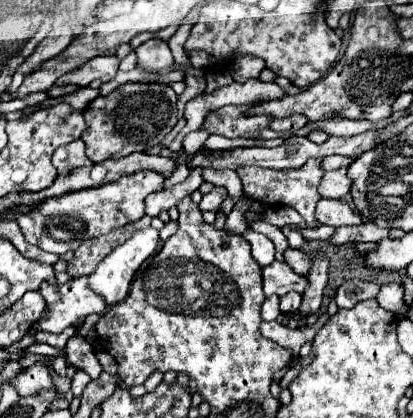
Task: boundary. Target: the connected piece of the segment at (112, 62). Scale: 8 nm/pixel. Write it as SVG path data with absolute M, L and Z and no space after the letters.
M114 54L108 56L98 56L90 62L86 62L80 70L65 74L56 80L56 86L64 86L69 84L78 84L78 86L90 86L90 82L100 80L100 82L110 82L120 66L120 58L116 58Z

